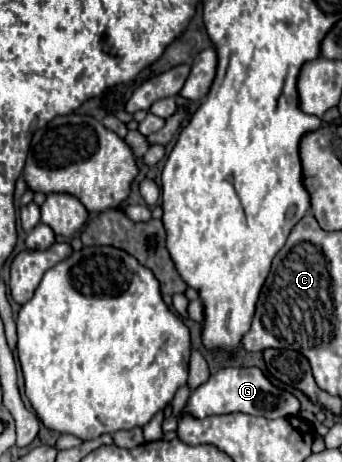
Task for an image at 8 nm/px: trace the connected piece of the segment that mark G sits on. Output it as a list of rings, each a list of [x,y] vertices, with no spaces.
[[[223,368],[217,374],[213,374],[205,384],[201,384],[189,398],[185,412],[205,418],[213,414],[229,414],[229,412],[245,412],[251,416],[263,416],[263,418],[281,418],[281,416],[297,416],[301,412],[299,400],[277,386],[271,384],[271,380],[263,374],[261,368]]]

